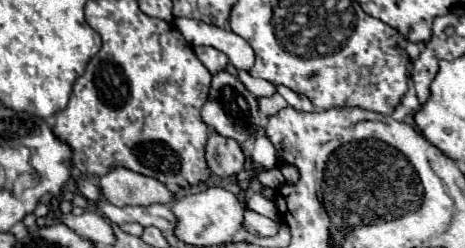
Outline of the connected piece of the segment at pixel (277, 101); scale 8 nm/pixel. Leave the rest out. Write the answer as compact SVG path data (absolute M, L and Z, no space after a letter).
M276 92L274 96L262 96L262 98L258 98L258 106L260 106L260 112L262 112L262 114L272 116L272 114L276 114L278 110L286 108L286 100Z

